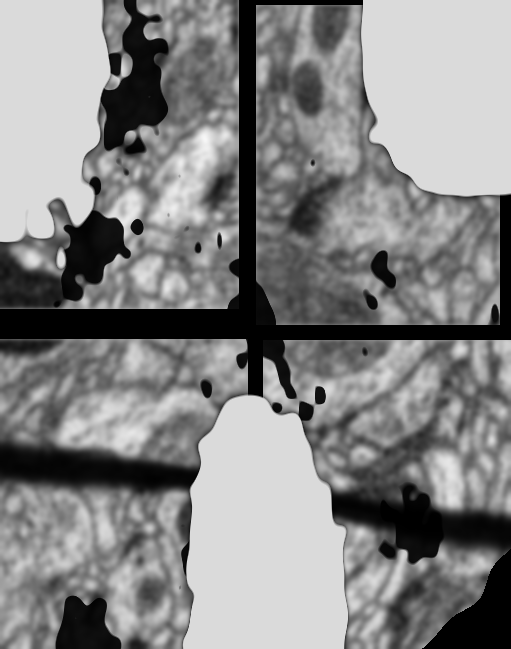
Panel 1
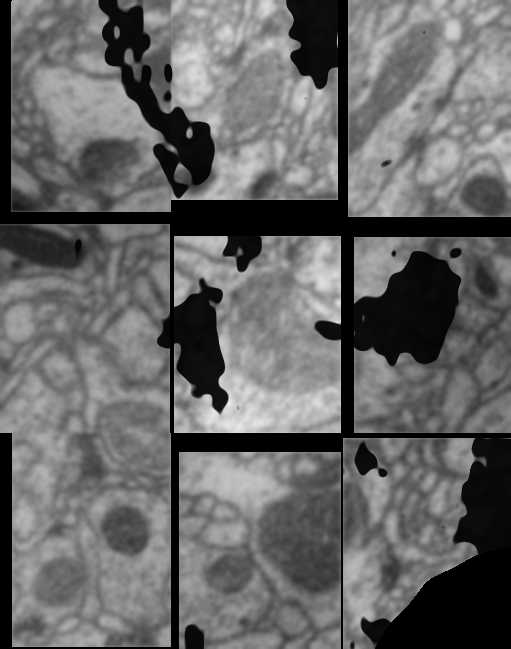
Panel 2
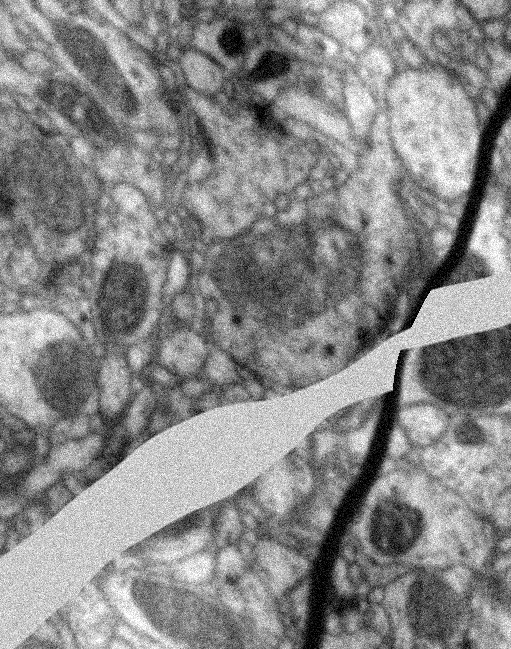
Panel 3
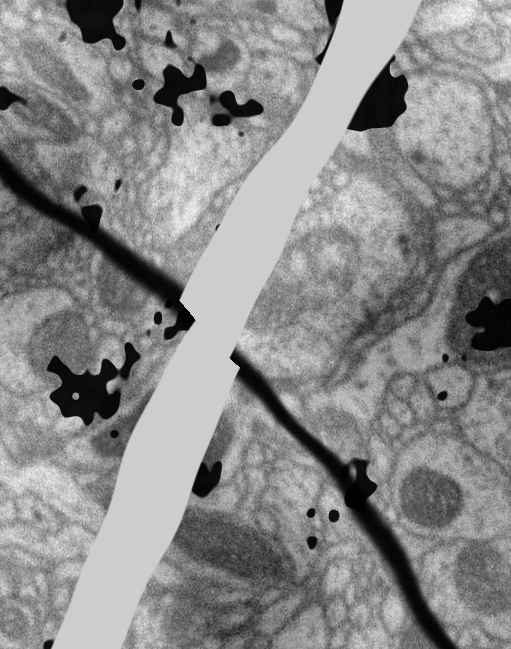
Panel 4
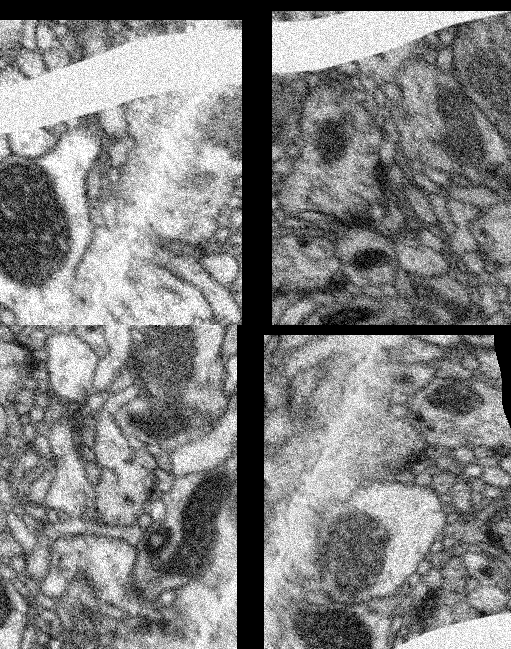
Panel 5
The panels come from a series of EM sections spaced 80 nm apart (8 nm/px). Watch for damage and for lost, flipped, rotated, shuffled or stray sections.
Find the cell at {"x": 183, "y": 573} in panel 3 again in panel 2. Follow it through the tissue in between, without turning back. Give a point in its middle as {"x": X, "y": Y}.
{"x": 18, "y": 321}

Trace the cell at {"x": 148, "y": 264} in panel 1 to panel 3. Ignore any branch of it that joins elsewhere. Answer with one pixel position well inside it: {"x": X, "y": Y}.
{"x": 183, "y": 351}

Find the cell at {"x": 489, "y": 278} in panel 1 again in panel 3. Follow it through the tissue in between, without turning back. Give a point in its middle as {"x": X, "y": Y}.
{"x": 360, "y": 108}

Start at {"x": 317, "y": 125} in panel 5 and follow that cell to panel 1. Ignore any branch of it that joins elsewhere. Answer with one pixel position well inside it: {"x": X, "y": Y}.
{"x": 370, "y": 212}

